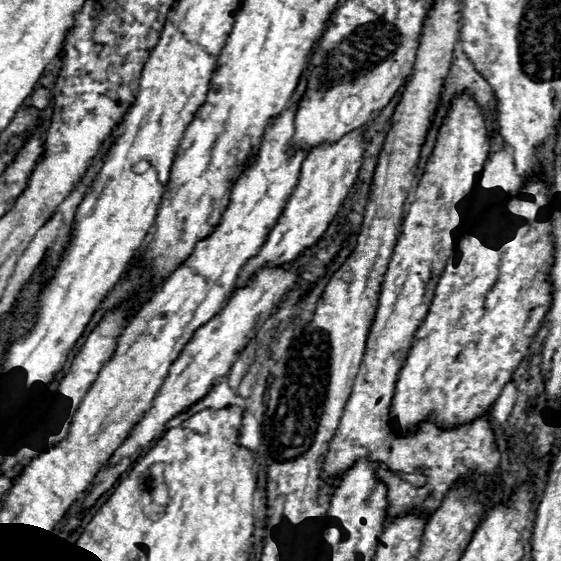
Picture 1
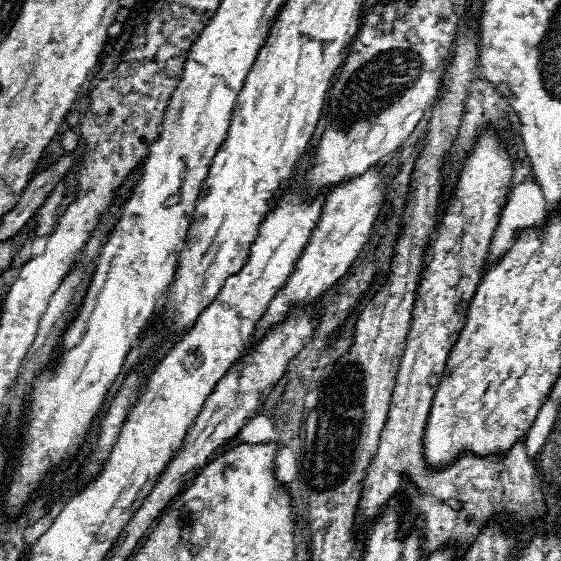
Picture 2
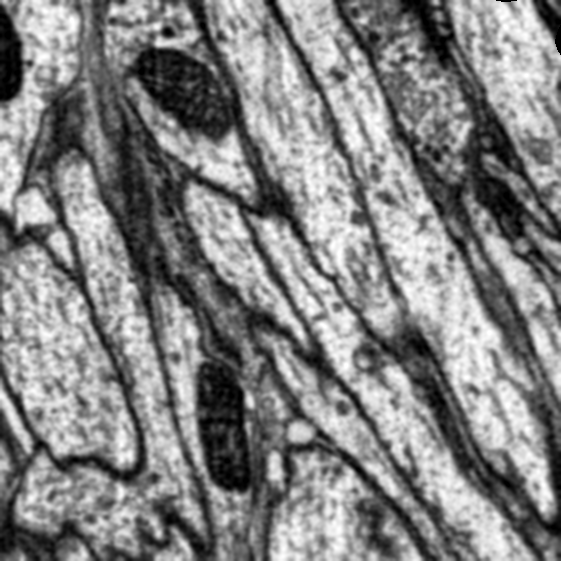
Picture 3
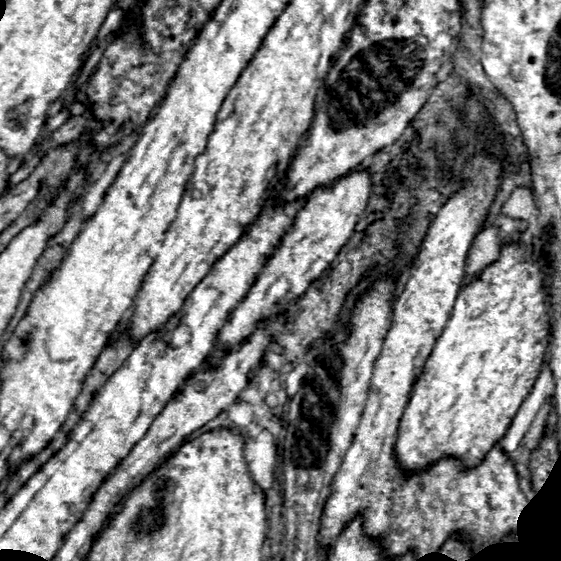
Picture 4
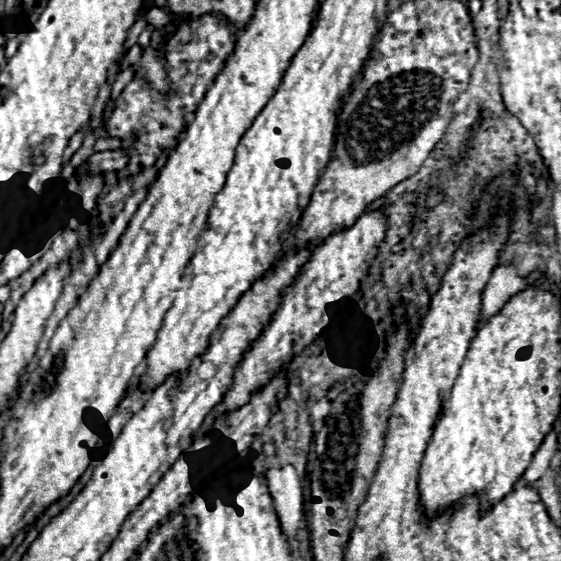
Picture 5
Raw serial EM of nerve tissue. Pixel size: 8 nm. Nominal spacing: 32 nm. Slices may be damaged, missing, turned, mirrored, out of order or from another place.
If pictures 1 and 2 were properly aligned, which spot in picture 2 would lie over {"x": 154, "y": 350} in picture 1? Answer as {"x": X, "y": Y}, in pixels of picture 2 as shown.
{"x": 188, "y": 386}

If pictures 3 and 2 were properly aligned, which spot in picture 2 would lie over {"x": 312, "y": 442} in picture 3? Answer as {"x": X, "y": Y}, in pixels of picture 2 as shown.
{"x": 248, "y": 442}

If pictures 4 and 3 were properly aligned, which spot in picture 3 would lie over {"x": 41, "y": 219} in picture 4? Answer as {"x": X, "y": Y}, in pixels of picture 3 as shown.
{"x": 510, "y": 252}

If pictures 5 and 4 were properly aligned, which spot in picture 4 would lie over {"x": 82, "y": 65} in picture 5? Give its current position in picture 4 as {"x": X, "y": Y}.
{"x": 65, "y": 27}

